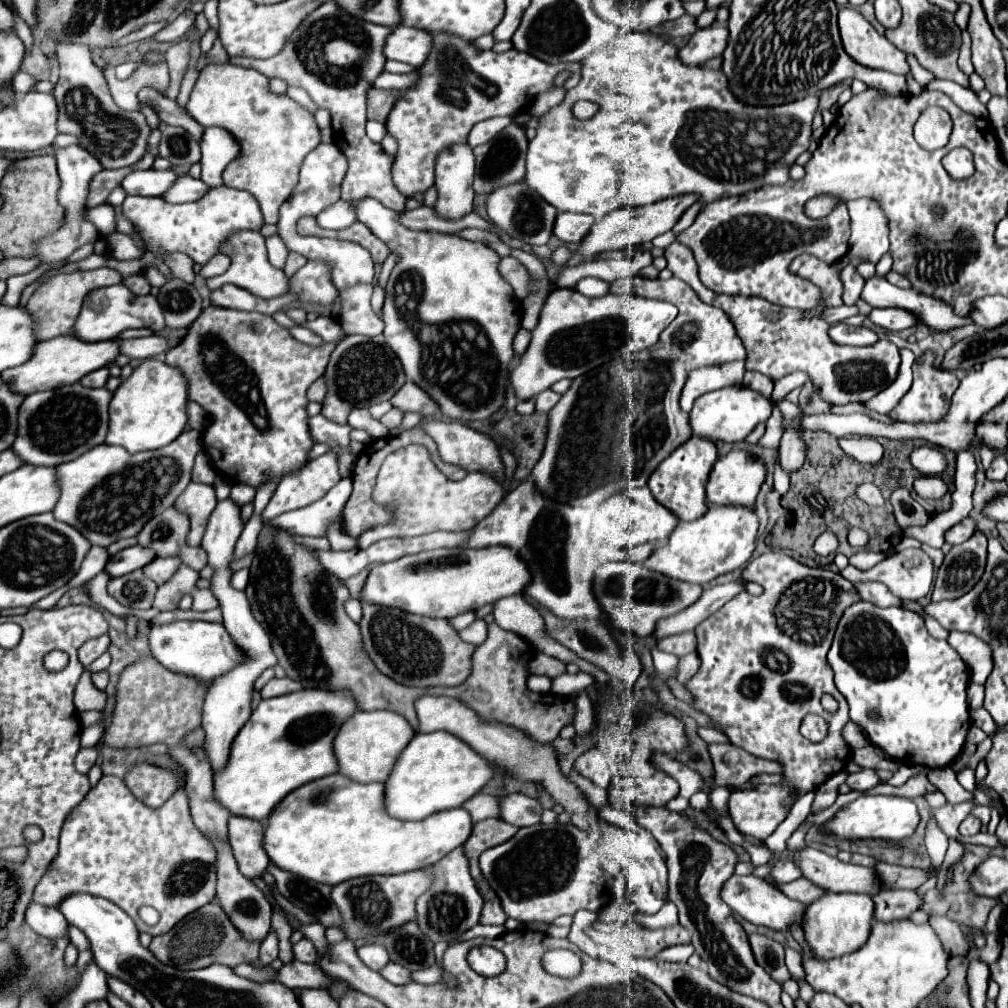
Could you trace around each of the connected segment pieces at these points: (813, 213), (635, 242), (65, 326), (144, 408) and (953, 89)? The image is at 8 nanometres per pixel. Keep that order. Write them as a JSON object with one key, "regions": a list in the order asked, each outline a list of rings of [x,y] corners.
{"regions":[[[[819,196],[819,198],[813,198],[807,202],[805,206],[805,214],[811,216],[811,218],[823,218],[827,216],[835,206],[835,198],[829,198],[829,196]]],[[[675,196],[671,200],[661,200],[655,204],[647,204],[643,208],[619,208],[591,226],[589,234],[579,242],[579,254],[583,258],[595,258],[601,252],[625,250],[649,244],[655,236],[669,232],[691,204],[695,204],[695,196]]],[[[97,268],[97,270],[85,270],[85,272],[71,272],[65,276],[53,276],[49,282],[41,284],[27,300],[27,312],[35,320],[35,338],[47,340],[47,338],[55,338],[61,334],[69,334],[73,328],[73,322],[81,310],[83,298],[95,288],[113,286],[113,284],[119,284],[121,280],[123,278],[117,270]]],[[[145,360],[133,374],[121,382],[109,404],[109,432],[105,442],[123,446],[129,454],[157,450],[171,444],[185,428],[187,414],[185,376],[159,360]]],[[[933,80],[929,86],[929,90],[941,90],[945,92],[947,96],[951,96],[951,100],[965,112],[973,114],[973,116],[979,116],[979,118],[987,118],[987,108],[985,104],[979,102],[977,94],[971,90],[971,88],[965,88],[961,84],[955,84],[951,80]]]]}

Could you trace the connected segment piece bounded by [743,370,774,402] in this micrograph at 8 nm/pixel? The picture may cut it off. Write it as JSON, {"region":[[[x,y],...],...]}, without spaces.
{"region":[[[746,371],[743,378],[743,385],[763,394],[773,402],[772,391],[773,381],[757,371]]]}

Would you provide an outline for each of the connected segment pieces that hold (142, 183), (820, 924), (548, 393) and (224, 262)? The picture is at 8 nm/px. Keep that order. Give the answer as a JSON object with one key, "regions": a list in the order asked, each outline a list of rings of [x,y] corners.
{"regions":[[[[135,170],[123,178],[121,188],[129,196],[161,196],[175,178],[173,170]]],[[[825,892],[823,898],[819,898],[807,906],[805,918],[803,918],[803,934],[805,934],[805,942],[807,942],[809,950],[815,954],[815,958],[833,960],[833,958],[859,950],[871,932],[871,922],[873,922],[871,896],[851,894],[851,892],[845,892],[845,894]]],[[[545,390],[541,392],[535,400],[537,400],[537,412],[549,412],[557,402],[559,402],[559,394],[555,394],[553,390]]],[[[217,254],[217,256],[213,256],[211,260],[209,260],[209,264],[205,264],[203,266],[203,270],[199,272],[203,278],[213,278],[213,276],[221,276],[227,268],[229,268],[229,264],[231,264],[231,260],[227,258],[227,256],[223,256],[223,254]]]]}

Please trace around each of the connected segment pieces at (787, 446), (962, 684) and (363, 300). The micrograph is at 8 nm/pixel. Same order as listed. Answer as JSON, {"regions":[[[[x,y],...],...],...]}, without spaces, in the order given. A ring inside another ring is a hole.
{"regions":[[[[797,426],[783,434],[781,446],[779,446],[779,458],[781,458],[785,472],[801,468],[803,458],[805,458],[805,448],[803,448],[803,440],[801,440],[801,430]]],[[[857,602],[853,604],[851,608],[847,608],[847,612],[843,614],[843,618],[839,620],[839,626],[837,626],[837,632],[835,632],[835,640],[831,644],[831,650],[827,654],[827,660],[835,672],[835,686],[837,690],[845,696],[845,700],[849,702],[849,708],[851,708],[851,720],[855,724],[859,724],[869,740],[879,746],[885,754],[889,754],[893,760],[897,762],[905,762],[905,760],[911,760],[911,762],[905,762],[905,764],[925,764],[925,768],[943,768],[947,766],[949,762],[953,762],[957,758],[957,754],[961,754],[961,748],[965,744],[965,736],[971,728],[971,718],[969,718],[969,708],[967,708],[967,702],[965,702],[965,690],[967,690],[967,684],[969,684],[969,668],[967,664],[961,660],[961,656],[955,652],[955,648],[951,648],[951,644],[947,640],[935,640],[925,624],[923,624],[923,618],[911,610],[905,610],[905,608],[879,608],[871,602]],[[869,710],[877,710],[879,712],[879,720],[871,720],[867,718],[867,712]]],[[[359,284],[341,292],[343,312],[339,324],[347,334],[377,336],[383,332],[383,320],[371,310],[371,294],[373,284]]]]}

